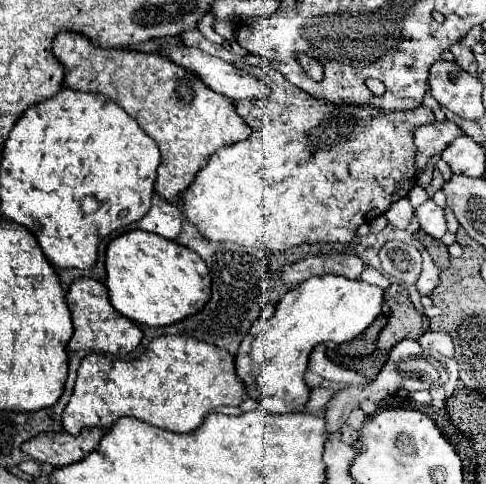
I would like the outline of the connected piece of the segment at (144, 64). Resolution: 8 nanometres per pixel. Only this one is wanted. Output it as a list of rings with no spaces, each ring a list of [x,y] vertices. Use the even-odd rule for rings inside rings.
[[[63,31],[53,39],[53,53],[65,67],[65,85],[103,93],[131,113],[161,149],[155,193],[177,203],[179,195],[205,167],[209,155],[227,143],[243,141],[251,129],[235,113],[233,101],[207,87],[193,71],[161,57],[159,51],[133,51],[95,45],[79,31]]]

